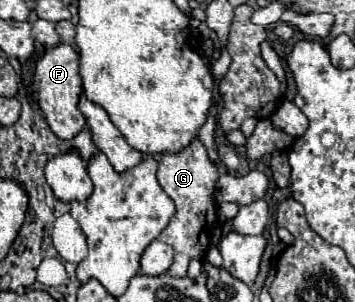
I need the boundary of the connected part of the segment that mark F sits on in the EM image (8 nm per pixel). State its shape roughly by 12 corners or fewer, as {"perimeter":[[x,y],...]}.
{"perimeter":[[57,44],[37,62],[39,108],[71,140],[85,128],[79,54]]}

